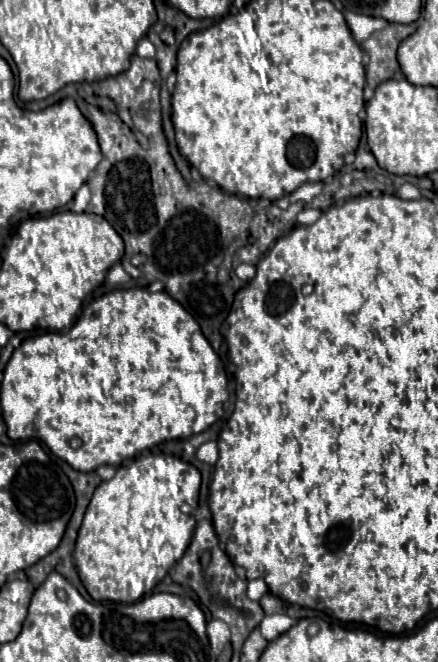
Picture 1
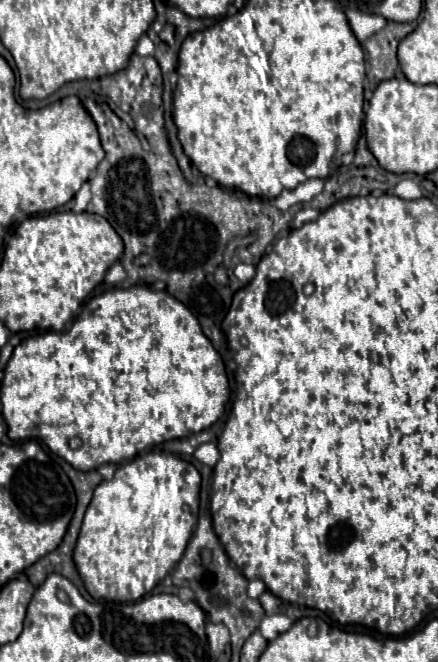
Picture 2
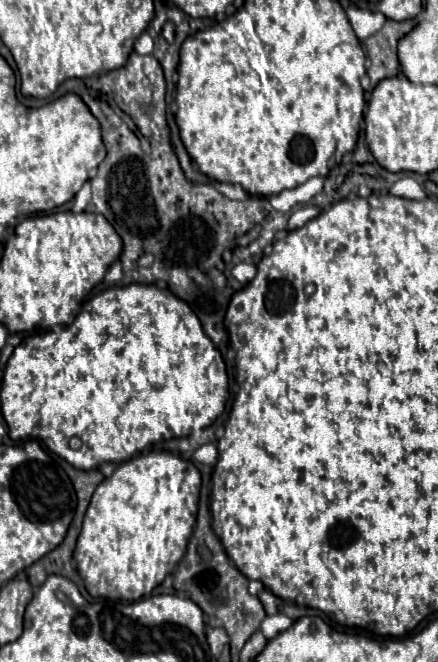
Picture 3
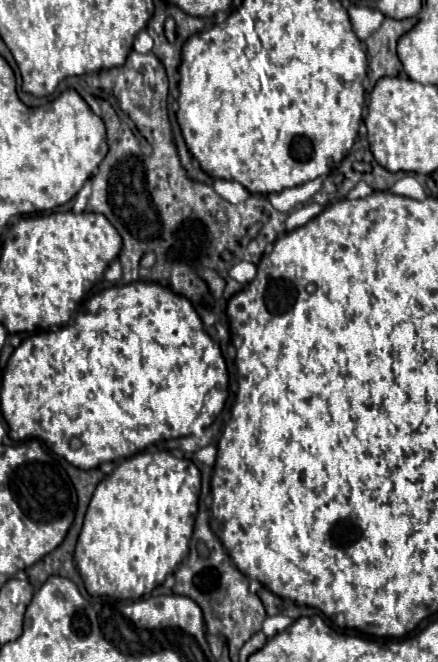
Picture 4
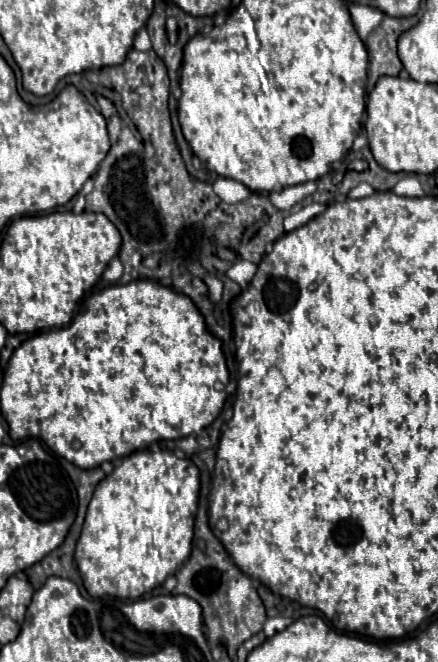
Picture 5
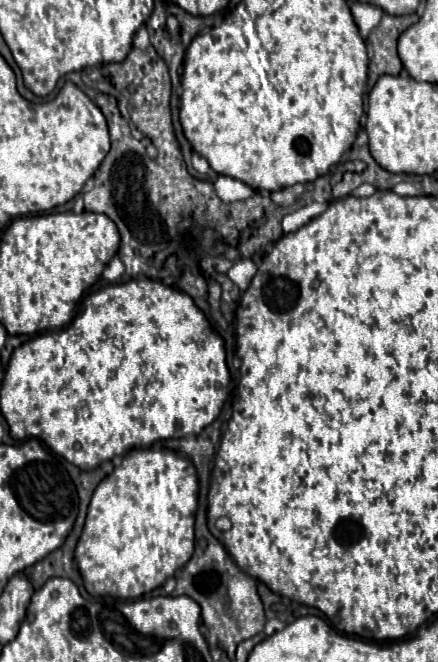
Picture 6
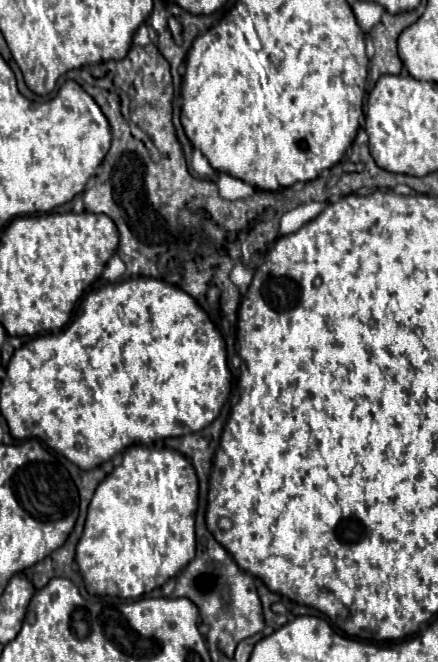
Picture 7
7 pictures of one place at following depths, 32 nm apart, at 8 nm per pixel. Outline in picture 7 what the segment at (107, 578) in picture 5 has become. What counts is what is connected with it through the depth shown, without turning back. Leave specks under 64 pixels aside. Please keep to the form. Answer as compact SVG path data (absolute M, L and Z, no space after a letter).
M132 444L122 454L122 462L108 474L94 492L88 506L84 534L75 550L84 586L94 596L116 596L136 600L154 588L164 586L172 576L184 570L196 556L194 514L198 508L198 476L192 462L176 450Z

